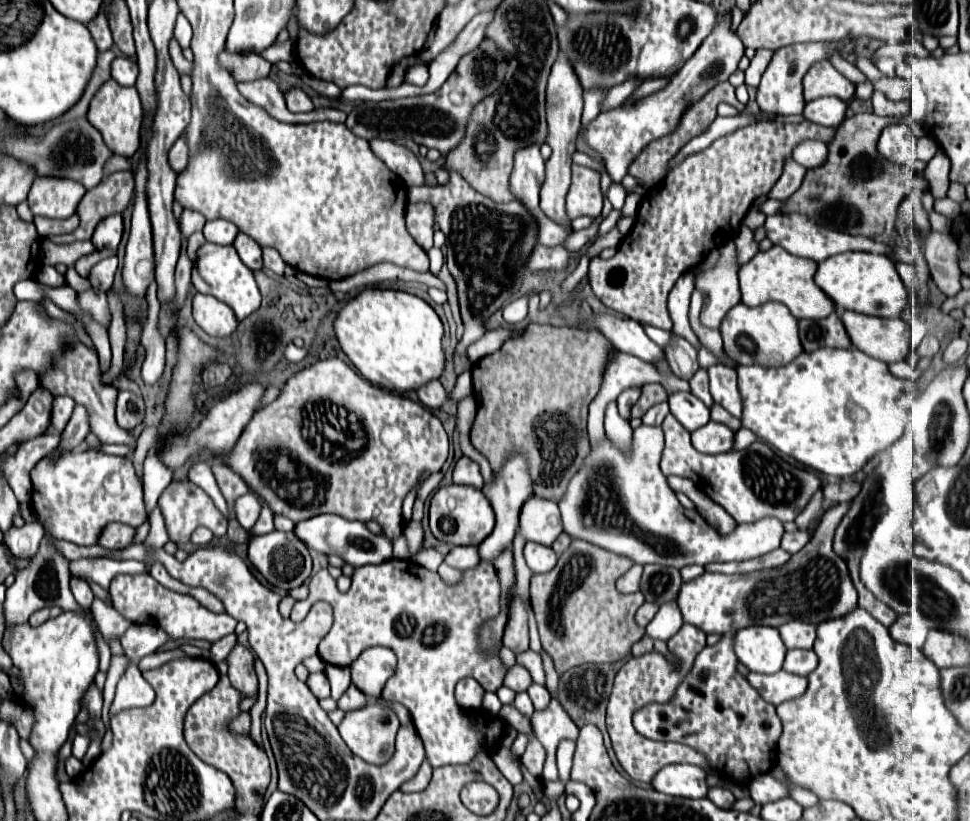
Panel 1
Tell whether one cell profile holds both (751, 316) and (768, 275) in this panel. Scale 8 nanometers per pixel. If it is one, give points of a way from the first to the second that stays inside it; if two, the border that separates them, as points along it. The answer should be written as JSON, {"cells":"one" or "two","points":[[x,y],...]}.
{"cells":"two","points":[[741,302],[747,305],[747,307],[760,307],[770,302],[783,303],[791,311],[793,317],[799,320]]}

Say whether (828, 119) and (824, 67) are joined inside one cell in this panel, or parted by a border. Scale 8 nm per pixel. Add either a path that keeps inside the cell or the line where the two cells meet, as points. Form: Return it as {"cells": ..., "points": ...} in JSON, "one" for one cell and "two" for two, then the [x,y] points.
{"cells":"two","points":[[806,102],[811,102],[812,100],[819,99],[819,97],[828,96],[839,97],[839,99],[844,99],[845,101],[850,102]]}

